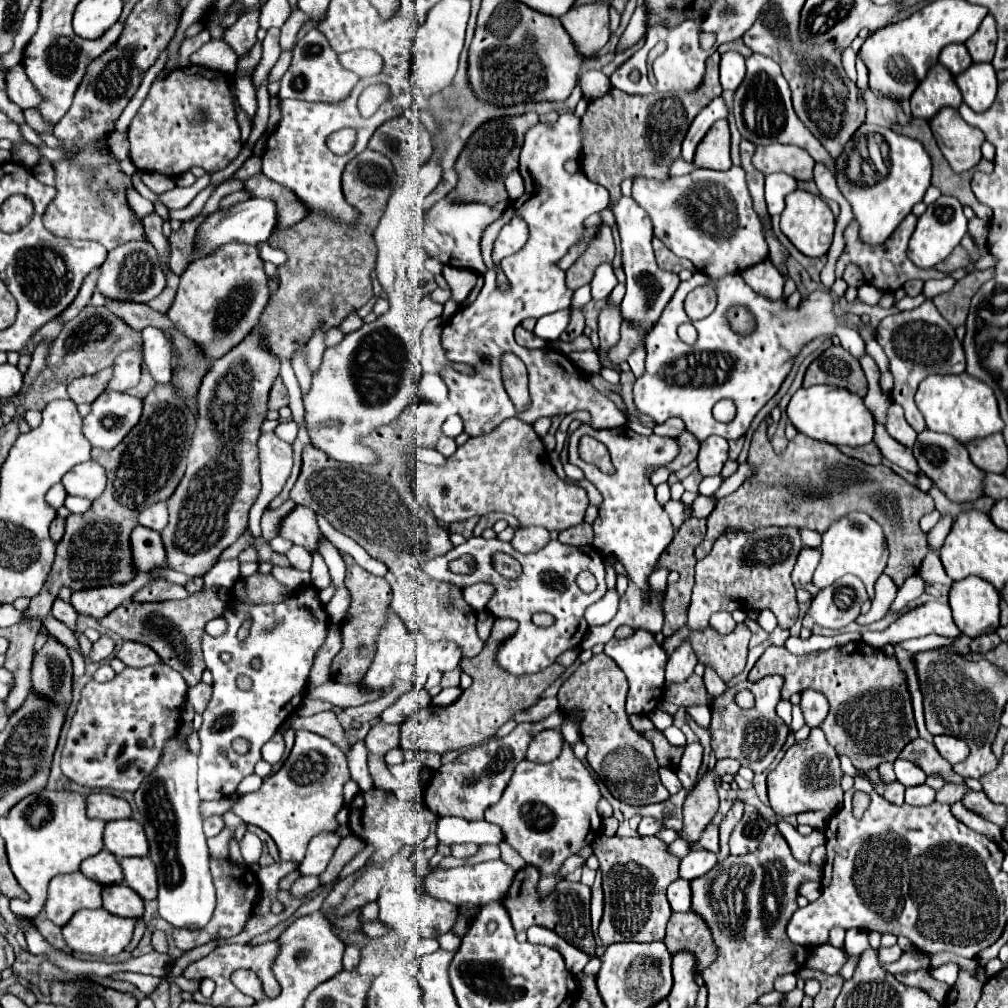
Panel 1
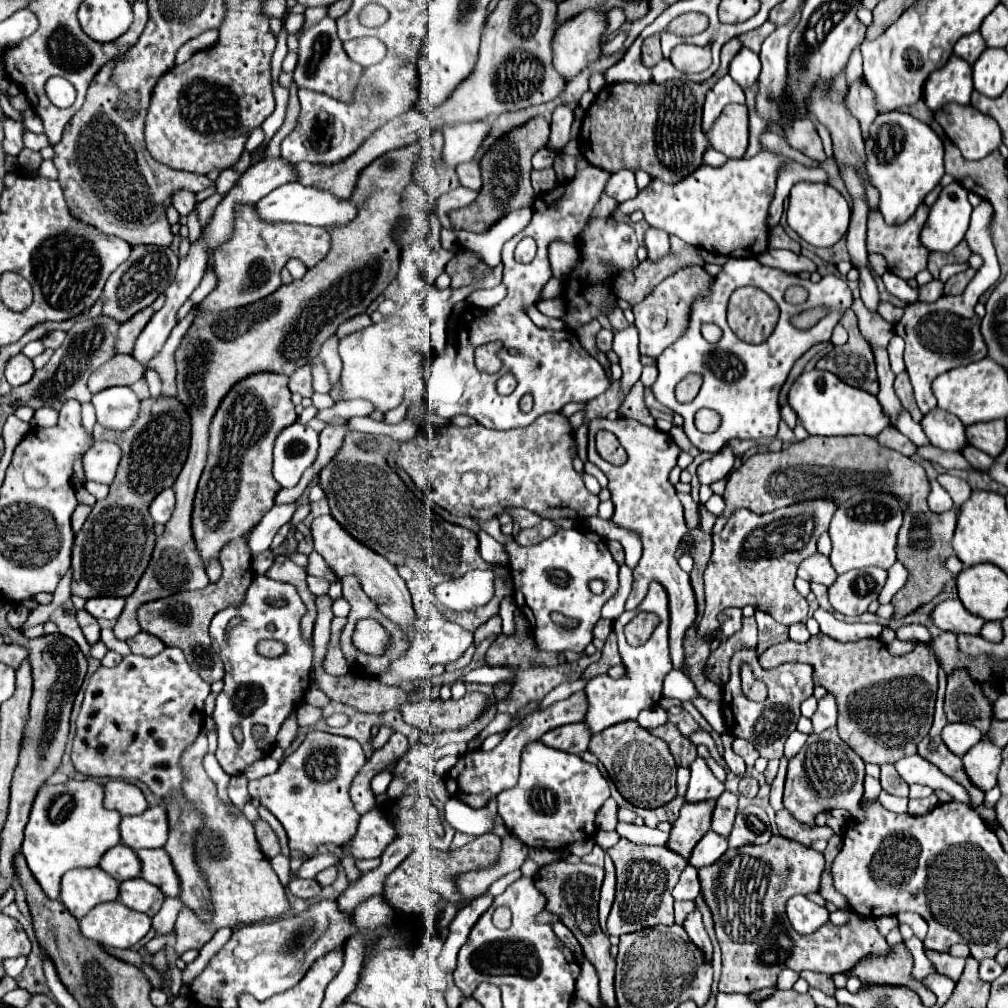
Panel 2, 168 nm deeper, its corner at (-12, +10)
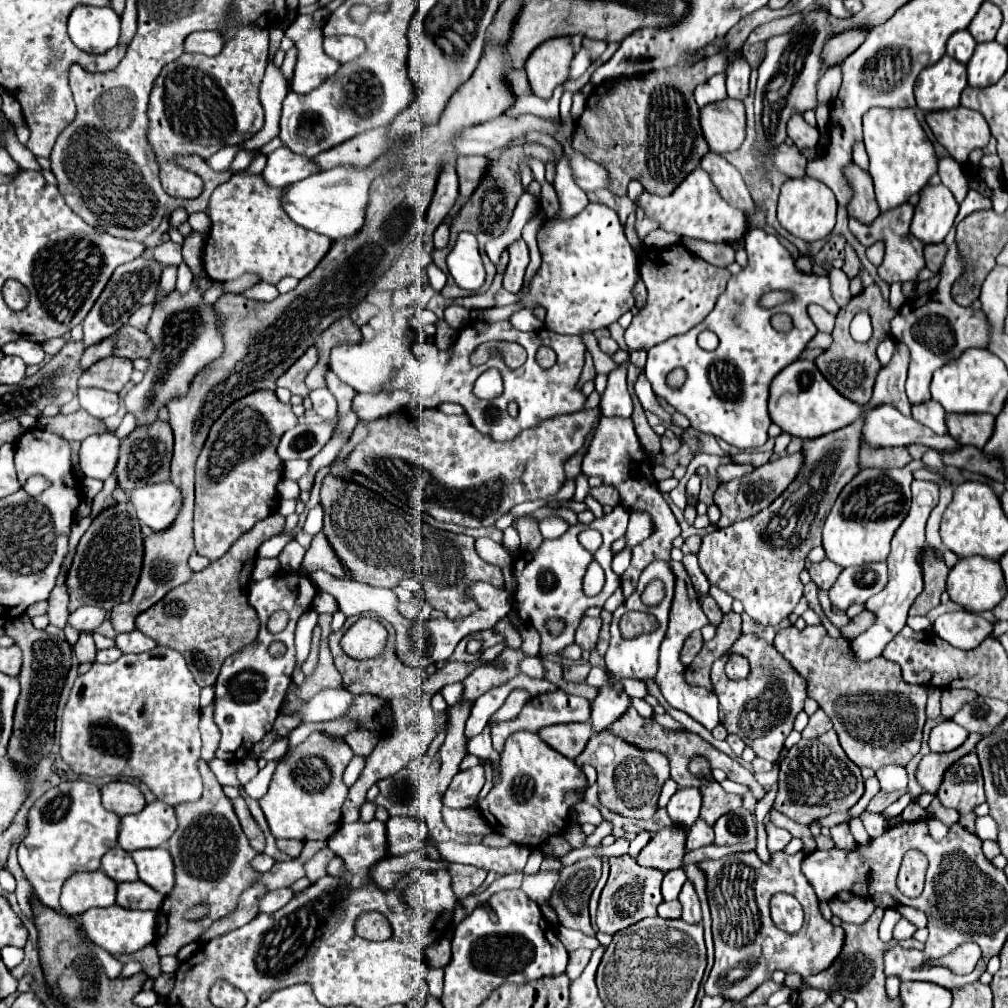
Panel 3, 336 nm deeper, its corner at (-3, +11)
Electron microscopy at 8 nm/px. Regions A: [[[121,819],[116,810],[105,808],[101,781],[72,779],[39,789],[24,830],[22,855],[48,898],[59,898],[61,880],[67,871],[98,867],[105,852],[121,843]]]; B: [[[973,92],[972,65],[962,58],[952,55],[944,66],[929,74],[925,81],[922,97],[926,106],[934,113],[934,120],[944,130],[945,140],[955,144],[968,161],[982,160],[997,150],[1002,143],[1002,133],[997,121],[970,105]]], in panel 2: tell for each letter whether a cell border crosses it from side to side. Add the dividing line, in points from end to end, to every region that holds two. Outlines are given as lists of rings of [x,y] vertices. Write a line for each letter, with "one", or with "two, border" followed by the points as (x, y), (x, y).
A: one
B: two, border (969, 105), (949, 102), (934, 113)

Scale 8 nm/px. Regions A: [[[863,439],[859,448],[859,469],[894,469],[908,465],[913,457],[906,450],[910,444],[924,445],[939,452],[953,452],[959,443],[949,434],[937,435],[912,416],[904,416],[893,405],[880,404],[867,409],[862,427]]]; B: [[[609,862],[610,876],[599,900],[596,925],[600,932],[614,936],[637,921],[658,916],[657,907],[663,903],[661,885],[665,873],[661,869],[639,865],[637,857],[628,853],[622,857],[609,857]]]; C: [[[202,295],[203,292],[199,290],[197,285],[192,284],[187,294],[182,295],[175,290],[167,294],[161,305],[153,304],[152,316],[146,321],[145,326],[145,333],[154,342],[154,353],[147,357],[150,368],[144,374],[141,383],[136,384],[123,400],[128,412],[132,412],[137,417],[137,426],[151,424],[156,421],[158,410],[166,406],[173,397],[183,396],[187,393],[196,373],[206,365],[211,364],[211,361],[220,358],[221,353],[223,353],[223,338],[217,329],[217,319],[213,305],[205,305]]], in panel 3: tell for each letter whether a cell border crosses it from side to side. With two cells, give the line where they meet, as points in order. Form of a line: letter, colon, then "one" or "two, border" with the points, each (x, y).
A: two, border (863, 438), (873, 446), (905, 446)
B: one
C: one

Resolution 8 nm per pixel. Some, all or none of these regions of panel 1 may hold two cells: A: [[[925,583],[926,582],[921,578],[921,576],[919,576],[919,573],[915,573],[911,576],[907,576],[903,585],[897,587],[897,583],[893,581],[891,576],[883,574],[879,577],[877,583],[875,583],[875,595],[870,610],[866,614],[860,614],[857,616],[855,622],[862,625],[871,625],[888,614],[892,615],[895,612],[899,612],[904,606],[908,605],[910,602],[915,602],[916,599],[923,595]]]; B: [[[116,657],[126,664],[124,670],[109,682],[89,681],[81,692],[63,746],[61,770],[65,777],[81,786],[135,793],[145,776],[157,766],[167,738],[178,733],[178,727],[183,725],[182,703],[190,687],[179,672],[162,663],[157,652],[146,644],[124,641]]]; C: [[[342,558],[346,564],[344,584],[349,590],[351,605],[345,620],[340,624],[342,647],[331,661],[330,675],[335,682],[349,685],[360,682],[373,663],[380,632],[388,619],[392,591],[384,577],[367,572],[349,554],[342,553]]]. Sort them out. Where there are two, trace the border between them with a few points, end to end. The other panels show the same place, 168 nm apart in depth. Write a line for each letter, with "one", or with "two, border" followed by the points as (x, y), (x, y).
A: two, border (898, 587), (893, 600), (888, 613)
B: two, border (161, 663), (142, 667), (126, 667)
C: one

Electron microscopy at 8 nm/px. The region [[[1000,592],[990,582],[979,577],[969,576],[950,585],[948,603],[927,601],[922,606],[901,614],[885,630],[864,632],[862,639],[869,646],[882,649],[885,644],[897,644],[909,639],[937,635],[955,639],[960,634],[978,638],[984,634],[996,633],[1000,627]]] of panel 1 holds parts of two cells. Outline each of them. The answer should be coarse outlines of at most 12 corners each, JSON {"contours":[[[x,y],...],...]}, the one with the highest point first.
{"contours":[[[969,576],[950,585],[948,604],[969,638],[996,633],[1000,592]],[[927,601],[881,632],[864,632],[882,649],[929,635],[955,639],[949,604]]]}

